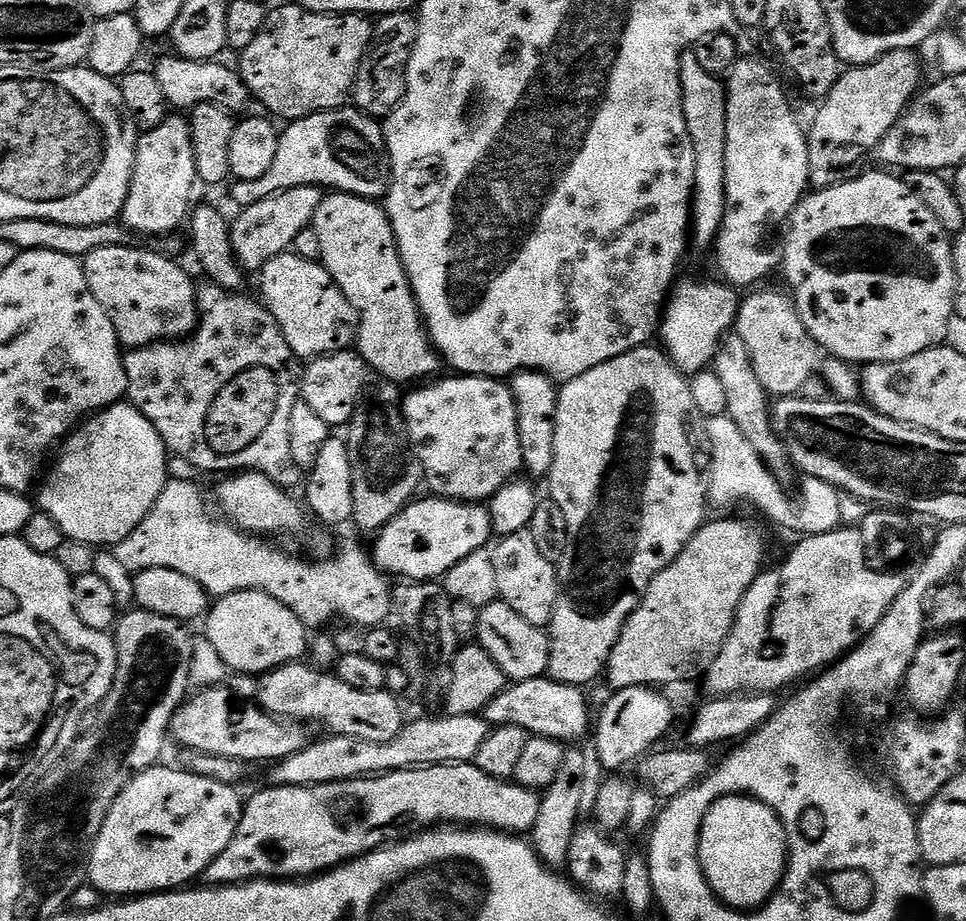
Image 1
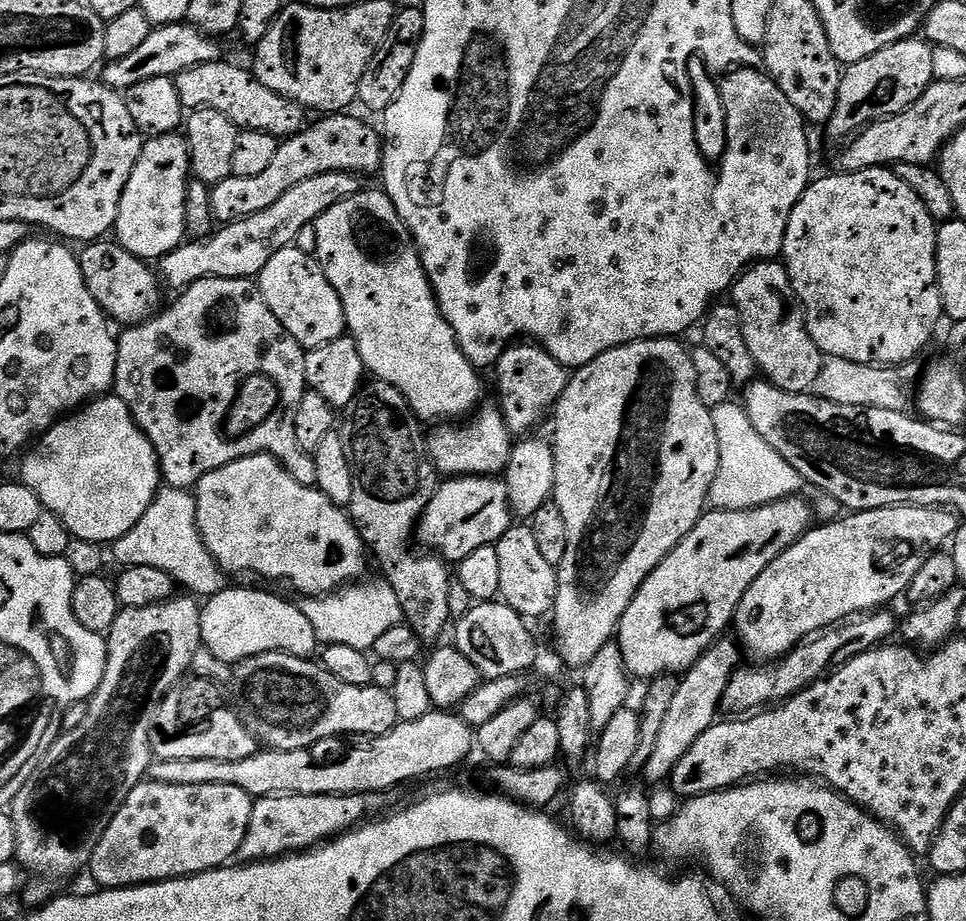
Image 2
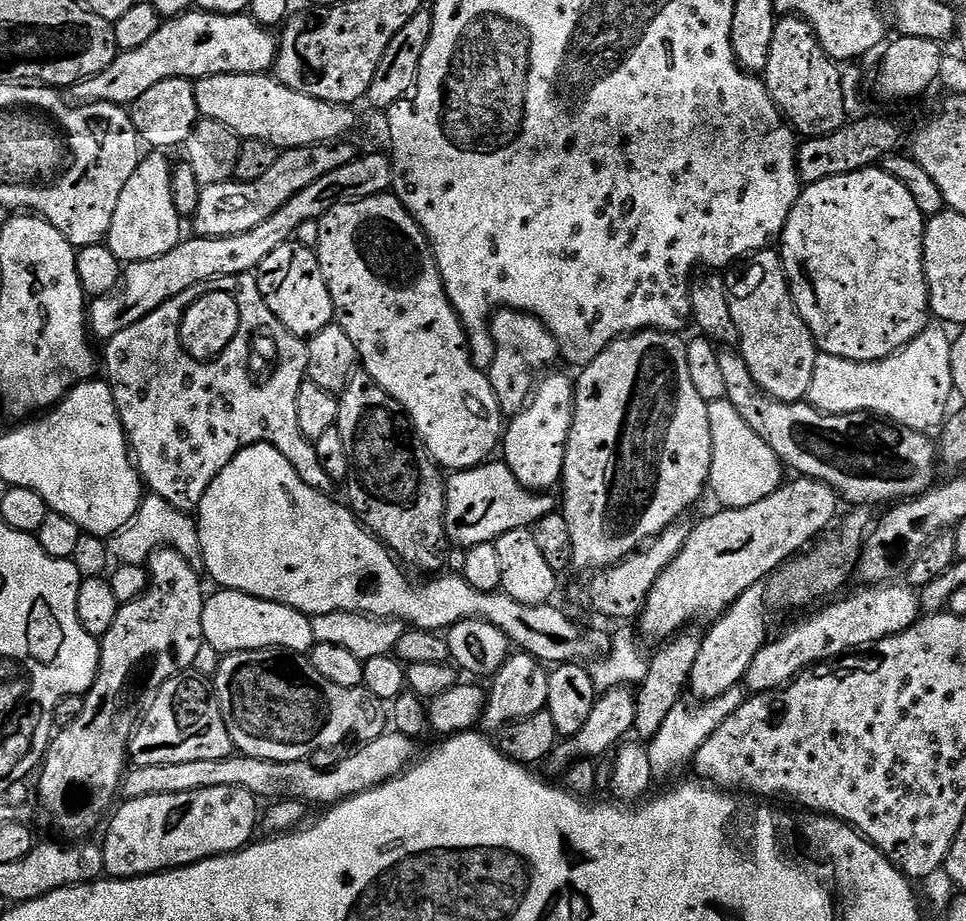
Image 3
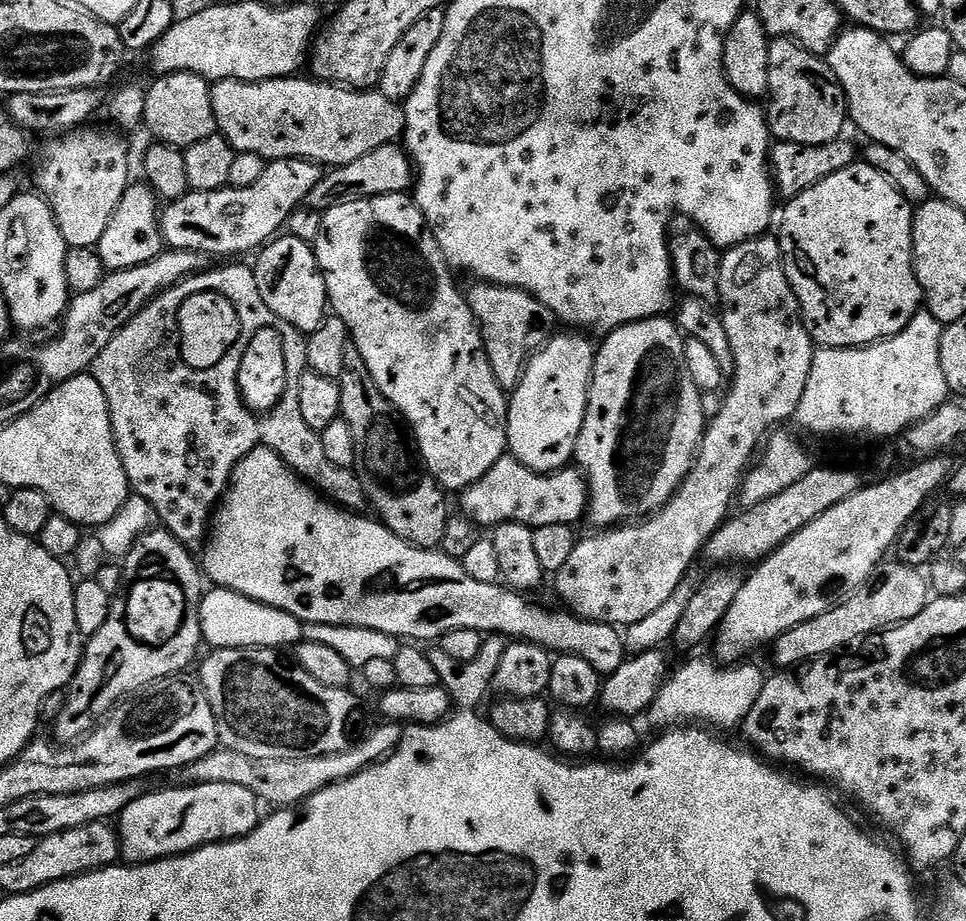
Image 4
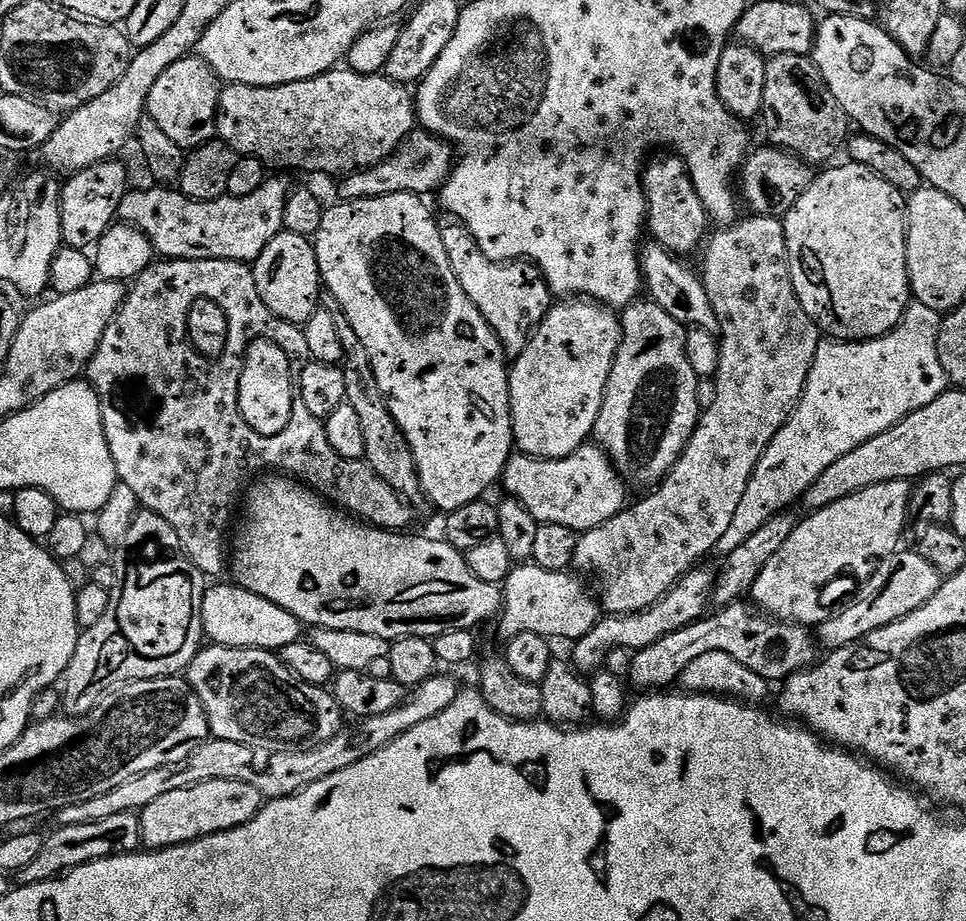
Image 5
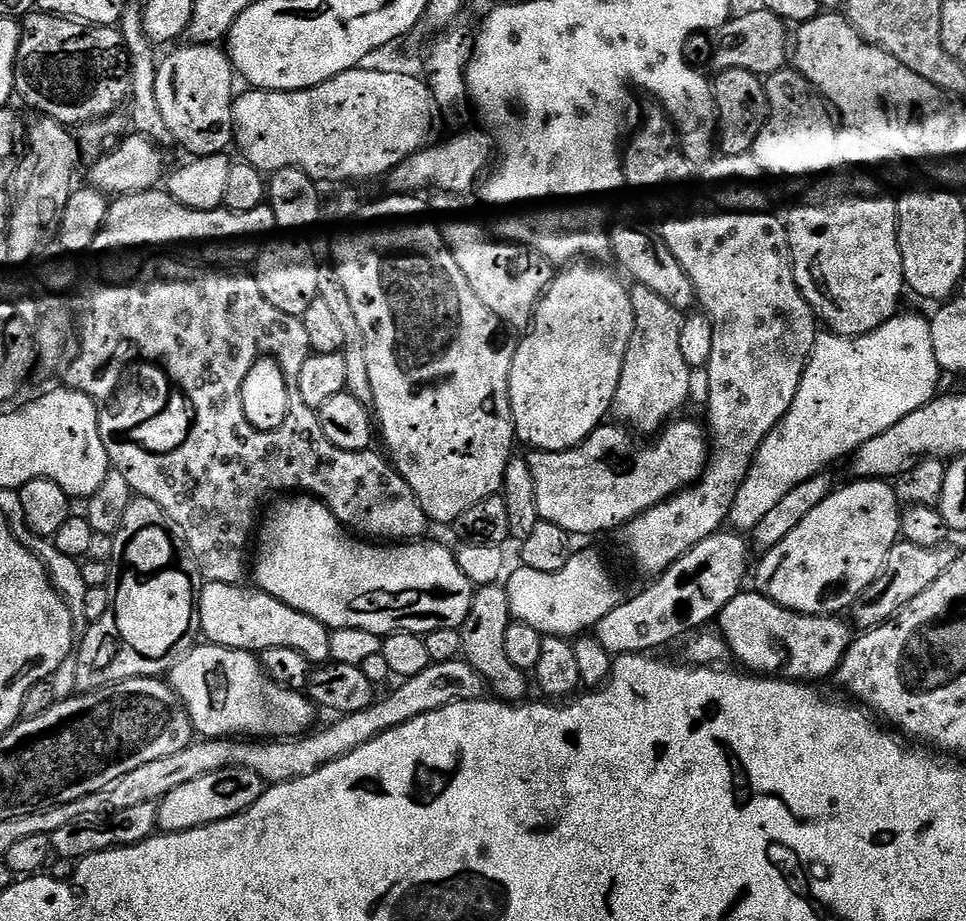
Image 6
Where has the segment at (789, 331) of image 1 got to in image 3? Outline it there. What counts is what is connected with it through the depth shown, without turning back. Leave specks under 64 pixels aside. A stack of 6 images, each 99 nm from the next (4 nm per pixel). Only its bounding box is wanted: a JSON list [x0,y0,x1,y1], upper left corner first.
[726,250,818,401]

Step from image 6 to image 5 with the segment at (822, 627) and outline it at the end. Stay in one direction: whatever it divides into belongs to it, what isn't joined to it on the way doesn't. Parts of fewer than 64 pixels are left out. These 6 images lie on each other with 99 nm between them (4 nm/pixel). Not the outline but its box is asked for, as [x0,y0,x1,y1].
[626,602,818,694]

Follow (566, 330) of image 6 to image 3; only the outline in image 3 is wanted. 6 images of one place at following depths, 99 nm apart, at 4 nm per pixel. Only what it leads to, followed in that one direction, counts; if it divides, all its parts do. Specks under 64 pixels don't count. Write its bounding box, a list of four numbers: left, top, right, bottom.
[502,374,576,493]

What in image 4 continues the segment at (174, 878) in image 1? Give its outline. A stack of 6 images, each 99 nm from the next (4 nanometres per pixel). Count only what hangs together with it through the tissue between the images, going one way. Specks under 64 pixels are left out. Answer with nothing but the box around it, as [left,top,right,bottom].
[120,782,262,865]

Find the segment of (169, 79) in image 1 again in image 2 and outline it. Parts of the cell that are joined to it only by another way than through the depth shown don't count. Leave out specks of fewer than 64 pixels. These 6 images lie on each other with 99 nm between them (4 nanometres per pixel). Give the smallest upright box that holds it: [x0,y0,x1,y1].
[174,58,305,138]

